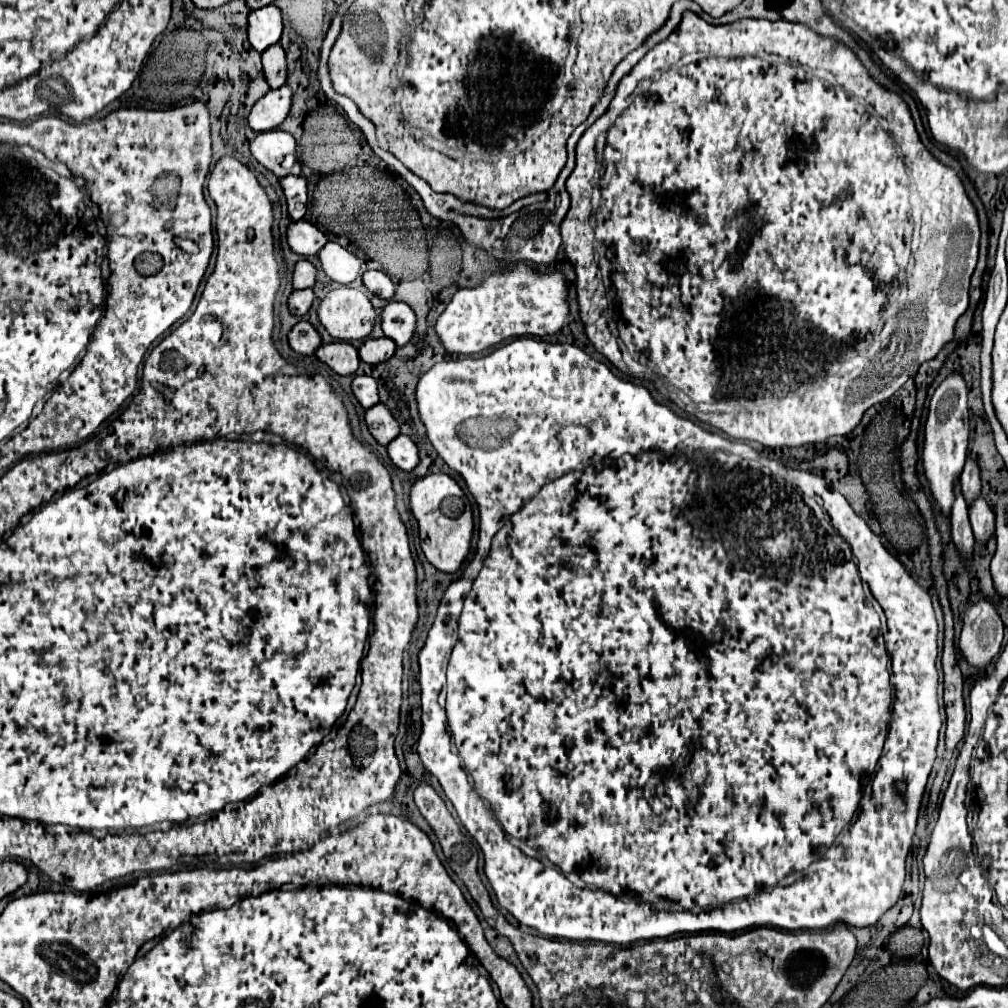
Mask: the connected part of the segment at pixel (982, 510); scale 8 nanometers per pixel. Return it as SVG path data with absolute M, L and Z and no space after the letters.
M978 495L972 503L970 503L970 523L972 523L972 531L976 535L978 541L988 541L990 535L994 533L994 511L990 509L990 505L986 503L986 499L982 495Z

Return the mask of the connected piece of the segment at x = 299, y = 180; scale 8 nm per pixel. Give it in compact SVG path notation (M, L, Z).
M286 175L280 179L280 185L284 189L286 201L288 201L288 213L292 221L300 221L306 213L308 207L308 189L306 189L306 179L300 175Z

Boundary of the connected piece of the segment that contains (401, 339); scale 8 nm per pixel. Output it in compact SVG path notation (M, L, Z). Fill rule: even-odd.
M390 301L382 309L382 329L396 345L406 345L416 333L416 313L410 305L400 301Z

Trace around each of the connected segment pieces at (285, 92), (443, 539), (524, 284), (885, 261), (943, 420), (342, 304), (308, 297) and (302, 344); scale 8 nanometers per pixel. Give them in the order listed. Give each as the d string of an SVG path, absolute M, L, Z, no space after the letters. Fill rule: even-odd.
M288 85L280 89L268 91L262 99L256 101L248 115L250 127L260 133L260 131L272 131L282 125L282 121L288 117L290 107L292 107L292 89Z
M436 473L436 475L428 475L424 479L418 479L412 485L410 491L410 509L418 521L418 529L420 529L420 547L426 555L426 559L442 573L456 573L464 559L470 553L470 543L472 543L472 533L474 533L474 521L472 521L472 510L469 503L465 505L464 511L458 519L450 519L446 515L442 515L440 511L440 503L442 499L456 495L456 497L466 497L464 491L460 489L460 485L444 473Z
M518 263L504 273L486 275L474 289L454 293L446 311L436 321L436 333L452 353L482 353L502 341L522 335L546 337L558 333L568 319L568 285L564 271L540 271Z
M686 11L686 13L684 13L684 15L682 15L682 23L680 23L680 25L678 25L678 29L676 29L676 31L674 31L674 33L672 33L672 35L670 35L670 37L668 37L668 39L666 39L666 41L662 41L662 43L660 43L660 45L656 45L656 47L654 47L654 49L652 49L652 51L648 51L648 53L646 53L646 57L644 57L644 59L642 59L642 61L640 61L640 63L638 63L638 65L636 65L636 67L634 67L634 69L632 69L632 73L630 73L630 75L628 75L628 77L624 77L624 79L622 79L622 81L620 81L620 85L618 85L618 91L616 91L616 95L615 95L615 96L614 96L614 99L612 99L612 101L611 101L611 103L610 103L610 105L609 105L609 107L608 107L608 110L607 110L607 111L606 111L606 112L605 112L605 113L604 113L604 114L603 114L603 115L602 115L602 116L601 116L601 117L600 117L600 118L599 118L599 119L597 119L597 120L596 120L596 123L592 123L592 125L590 125L590 127L588 127L588 129L586 129L586 131L584 131L584 135L582 135L582 137L580 137L580 141L578 141L578 147L576 147L576 169L574 169L574 171L572 171L572 175L570 175L570 177L568 177L568 181L566 181L566 189L568 189L568 193L570 193L570 199L572 199L572 205L570 205L570 211L568 211L568 215L566 215L566 217L564 217L564 221L562 221L562 241L564 241L564 253L566 253L566 257L568 257L568 261L570 261L570 263L572 263L572 265L574 265L574 269L576 269L576 293L578 293L578 303L580 303L580 315L582 315L582 321L584 321L584 325L586 325L586 335L588 335L588 339L590 339L590 341L592 341L592 343L594 343L594 347L596 347L596 349L598 349L598 351L600 351L600 353L602 353L602 355L606 355L606 357L608 357L608 359L610 359L610 363L612 363L612 365L614 365L614 367L618 367L618 371L620 371L620 372L621 372L621 373L624 373L624 374L627 374L627 373L628 373L628 369L627 369L627 366L626 366L626 364L625 364L625 363L624 363L624 362L623 362L623 358L622 358L622 351L621 351L621 349L620 349L620 345L619 345L619 342L618 342L618 335L620 335L620 339L622 339L622 341L624 341L624 343L626 343L626 347L628 347L628 351L630 351L630 353L632 353L632 357L634 357L634 359L636 359L636 361L640 361L640 363L642 363L642 365L646 365L646 367L650 367L650 369L652 369L652 371L656 371L656 373L660 373L660 375L662 375L662 377L666 377L666 392L665 392L665 393L666 393L666 394L664 394L664 395L666 395L666 396L665 396L665 397L667 397L667 398L668 398L668 395L669 395L669 399L670 399L670 400L671 400L671 401L672 401L672 402L673 402L673 403L675 403L675 404L676 404L676 405L677 405L677 406L678 406L678 407L679 407L679 408L680 408L680 409L681 409L681 410L683 410L683 411L685 411L685 412L686 412L686 413L688 413L688 414L689 414L689 415L691 415L691 416L692 416L692 415L693 415L693 416L694 416L694 417L696 417L696 418L697 418L697 419L698 419L698 420L699 420L699 421L701 421L701 422L702 422L702 423L704 423L704 424L707 424L707 425L708 425L708 426L710 426L710 427L712 427L712 428L714 428L714 429L715 429L715 428L716 428L716 433L721 433L721 434L722 434L722 436L723 436L723 437L726 437L726 439L727 439L727 435L726 435L726 433L728 433L728 435L730 435L730 437L734 437L734 439L746 439L746 441L756 441L756 443L762 443L762 445L764 445L764 447L800 447L800 445L806 445L806 443L818 443L818 441L824 441L824 439L828 439L828 437L834 437L834 435L846 435L846 433L850 433L850 431L852 431L852 429L854 429L854 427L856 427L856 425L858 425L858 423L860 423L860 419L862 419L862 415L864 415L864 411L866 411L866 409L868 409L868 407L872 407L872 405L876 405L876 403L882 403L882 401L886 401L886 399L888 399L888 397L890 397L890 395L894 395L894 393L896 393L896 391L898 391L898 389L900 389L900 387L902 387L902 385L904 385L904 383L906 383L906 381L908 381L908 379L910 379L910 377L914 377L914 375L916 375L916 371L918 371L918 367L920 367L920 363L924 363L924 361L930 361L930 359L934 359L934 357L936 357L936 355L938 355L938 351L940 351L940 349L942 349L942 347L944 347L944 345L946 345L946 343L948 343L948 341L950 341L950 339L952 339L952 337L954 337L954 325L956 325L956 323L954 323L954 321L956 321L956 319L958 319L958 317L960 317L960 315L962 315L962 313L964 313L964 311L966 311L966 309L968 309L968 285L970 285L970 277L972 277L972 271L974 271L974 267L976 267L976 261L978 261L978 241L980 241L980 231L978 231L978 217L976 217L976 209L974 209L974 205L972 205L972 201L970 201L970 199L968 199L968 195L966 195L966 191L964 191L964 185L962 185L962 181L960 181L960 179L958 179L958 175L956 175L956 171L952 171L952 169L950 169L950 167L946 167L946 165L942 165L942 163L940 163L940 161L938 161L938 159L934 159L934 157L932 157L932 155L930 155L930 153L928 153L928 149L926 149L926 147L924 147L924 145L922 145L922 141L920 141L920 137L918 137L918 133L916 133L916 129L914 129L914 121L912 121L912 115L910 115L910 111L908 111L908 105L906 105L906 103L904 103L904 101L902 101L902 99L900 99L900 97L898 97L898 95L896 95L896 93L892 93L892 91L886 91L886 89L882 89L882 87L880 87L880 85L878 85L878 83L874 83L874 79L872 79L872 77L870 77L870 75L868 75L868 73L866 73L866 69L864 69L864 67L862 67L862 65L860 65L860 61L858 61L858 57L856 57L856 55L854 55L854 53L852 53L852 51L850 51L850 49L848 49L848 47L846 47L846 45L842 45L842 43L838 43L838 41L834 41L834 39L828 39L828 37L818 37L818 35L816 35L816 33L810 33L810 29L806 29L806 27L804 27L804 25L798 25L798 23L788 23L788 21L768 21L768 19L738 19L738 21L732 21L732 23L726 23L726 25L710 25L710 23L706 23L706 21L704 21L704 19L702 19L702 17L698 17L698 15L696 15L696 13L692 13L692 11ZM606 129L608 129L608 135L606 135L606 149L604 149L604 165L602 165L602 171L600 171L600 191L602 191L602 203L600 203L600 207L598 207L598 213L596 213L596 221L598 221L598 227L596 227L596 241L594 241L594 227L592 227L592 225L590 225L590 221L592 221L592 219L590 219L590 217L592 217L592 191L594 191L594 188L595 188L595 184L596 184L596 182L595 182L595 180L596 180L596 178L597 178L597 180L598 180L598 176L597 176L597 175L596 175L596 174L597 174L597 169L598 169L598 163L597 163L597 162L596 162L596 139L598 139L598 137L600 137L600 135L602 135L602 133L606 133ZM592 241L594 241L594 249L596 249L596 253L598 253L598 257L600 257L600 271L602 271L602 279L604 279L604 284L603 284L603 282L602 282L602 281L598 281L598 271L599 271L599 269L598 269L598 265L596 265L596 261L594 261L594 255L592 255Z
M954 371L950 373L934 391L930 413L926 421L926 439L924 439L924 473L930 481L930 491L936 499L936 503L942 507L946 515L950 515L950 505L954 503L952 493L952 481L960 475L966 459L966 447L968 447L968 405L966 405L966 381L962 373Z
M340 287L322 299L318 319L338 341L364 341L372 333L376 309L362 291Z
M312 289L294 291L294 293L290 295L290 299L288 299L290 313L292 313L292 315L298 315L298 317L306 315L308 309L310 309L310 305L312 305L312 301L314 301L314 291L312 291Z
M300 321L288 333L288 343L300 355L314 355L322 345L322 337L308 321Z

